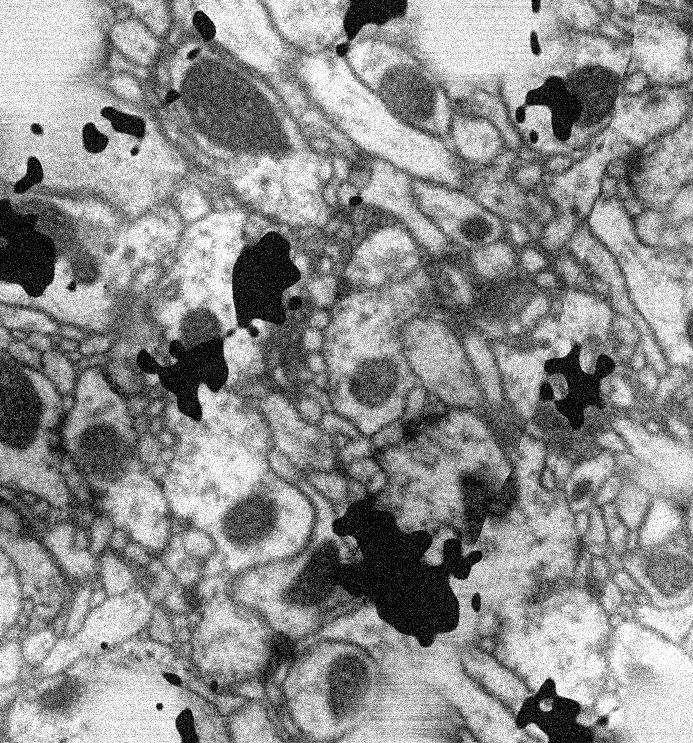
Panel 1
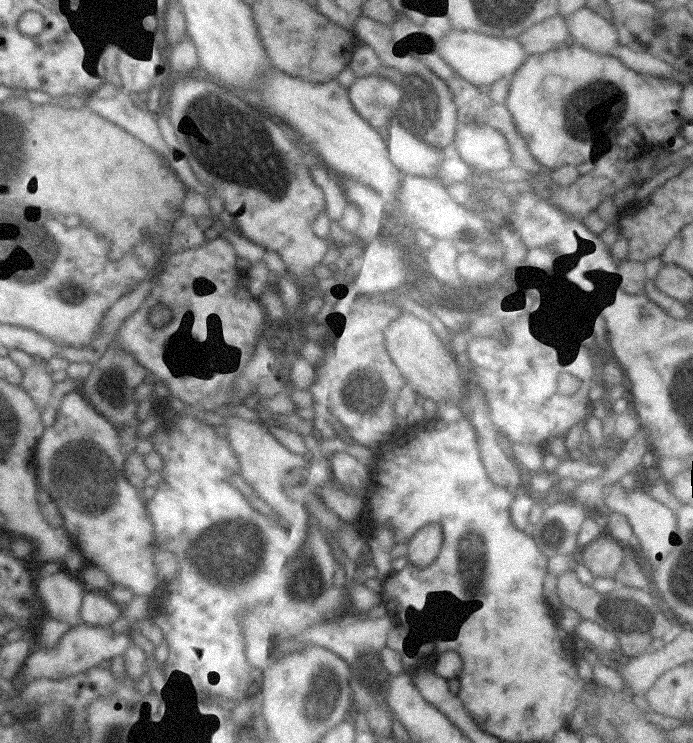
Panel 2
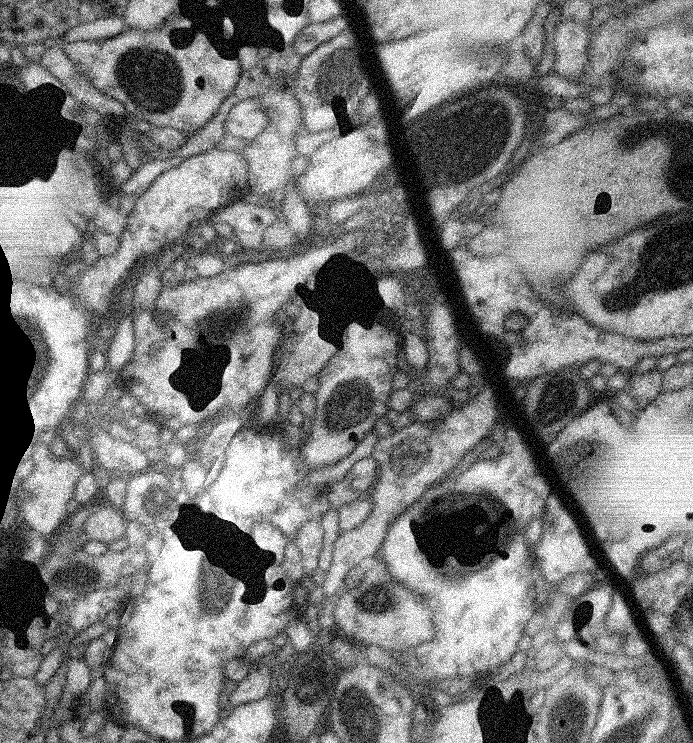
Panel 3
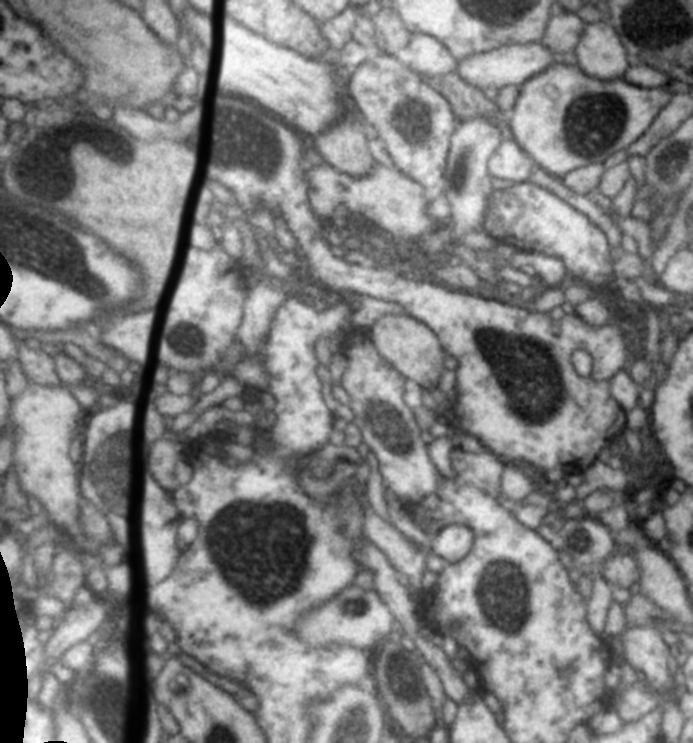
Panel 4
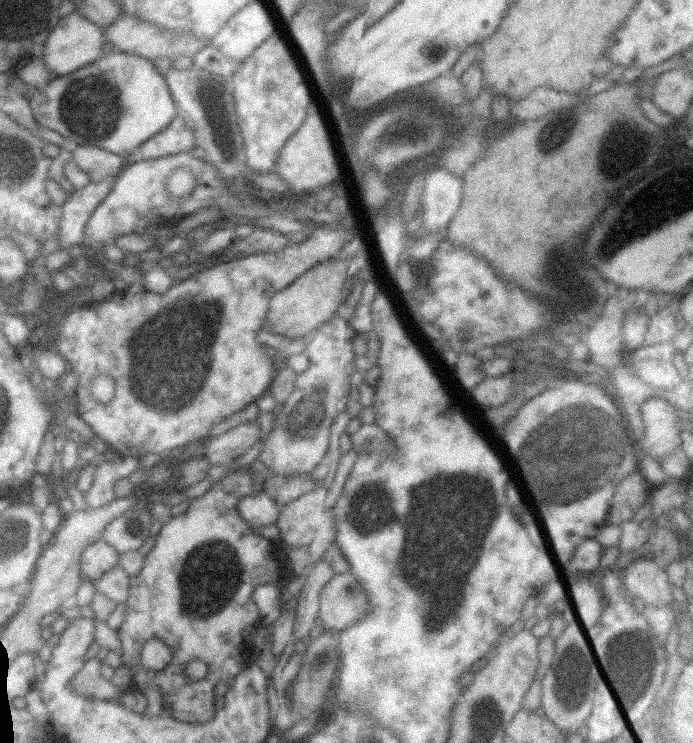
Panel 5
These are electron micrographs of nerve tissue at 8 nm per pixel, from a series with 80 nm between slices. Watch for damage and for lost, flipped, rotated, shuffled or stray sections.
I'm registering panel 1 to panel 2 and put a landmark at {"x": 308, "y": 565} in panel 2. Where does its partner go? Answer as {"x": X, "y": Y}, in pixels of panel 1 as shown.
{"x": 328, "y": 566}

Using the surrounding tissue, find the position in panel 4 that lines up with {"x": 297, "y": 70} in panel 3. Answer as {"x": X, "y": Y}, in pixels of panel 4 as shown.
{"x": 454, "y": 113}

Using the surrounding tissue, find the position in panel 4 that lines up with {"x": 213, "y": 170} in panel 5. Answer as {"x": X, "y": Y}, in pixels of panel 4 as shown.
{"x": 475, "y": 199}

